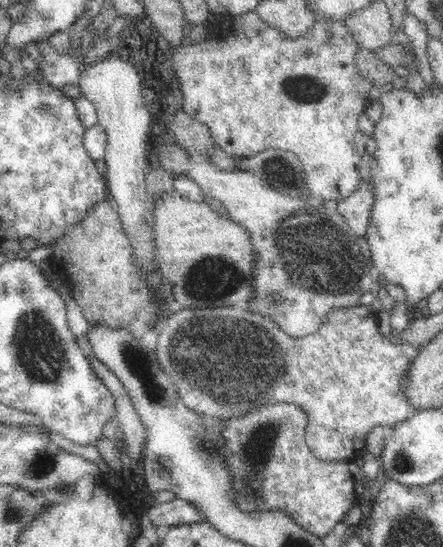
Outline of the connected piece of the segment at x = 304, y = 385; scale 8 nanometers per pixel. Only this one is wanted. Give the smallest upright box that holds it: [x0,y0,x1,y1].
[156,303,419,462]

